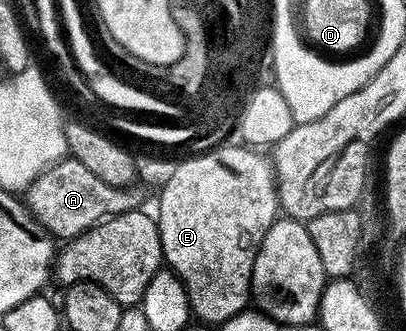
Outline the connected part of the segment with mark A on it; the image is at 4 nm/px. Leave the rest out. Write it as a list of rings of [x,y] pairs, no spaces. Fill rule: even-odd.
[[[69,157],[44,171],[28,188],[27,197],[40,221],[51,229],[50,234],[68,239],[75,238],[106,217],[138,210],[142,206],[143,193],[135,186],[111,186],[81,162]]]

